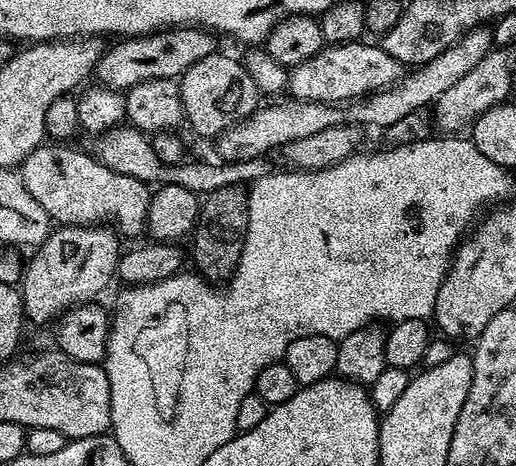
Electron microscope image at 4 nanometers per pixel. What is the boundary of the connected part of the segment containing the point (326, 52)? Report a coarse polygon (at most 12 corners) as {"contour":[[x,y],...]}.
{"contour":[[327,45],[289,71],[293,99],[336,104],[391,87],[381,45]]}

